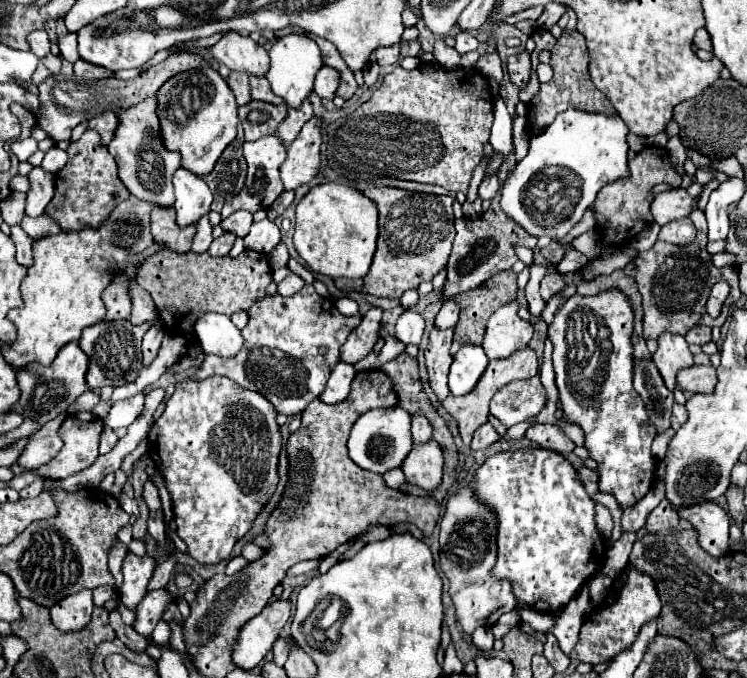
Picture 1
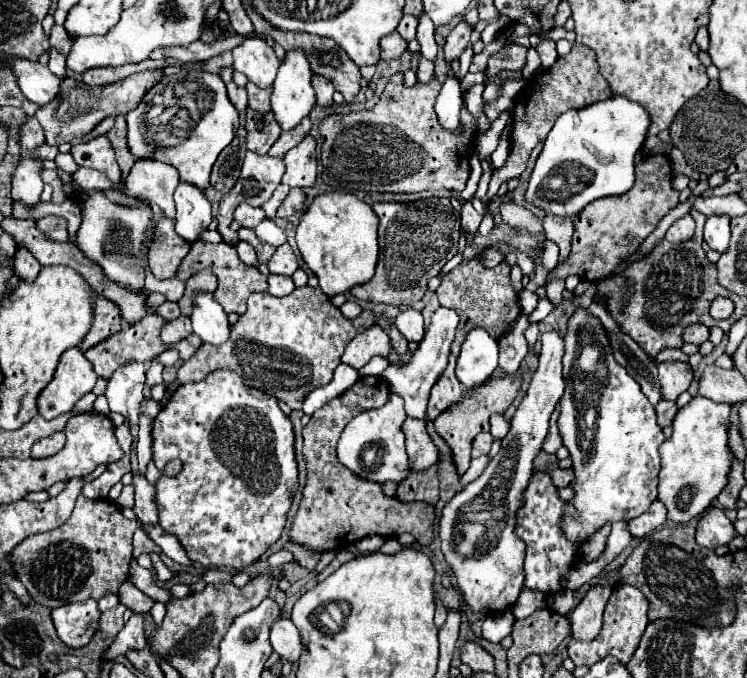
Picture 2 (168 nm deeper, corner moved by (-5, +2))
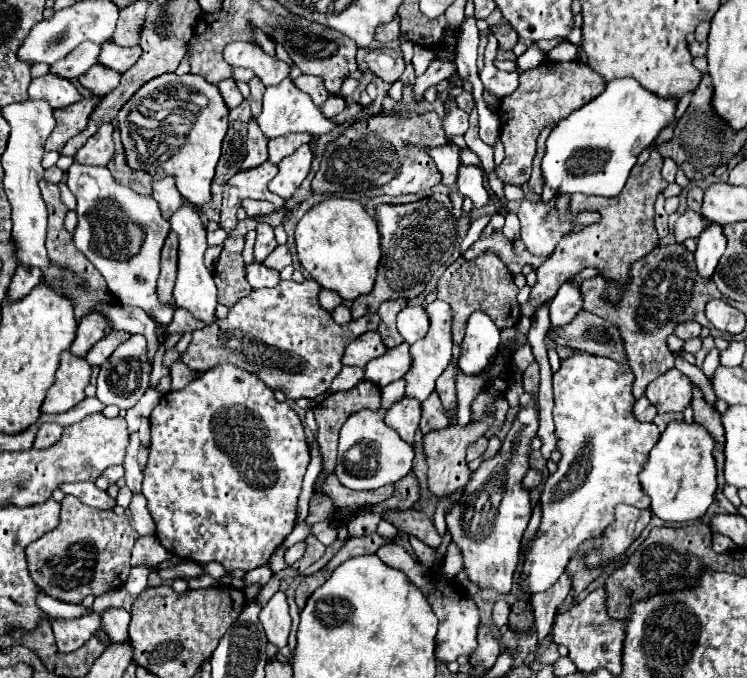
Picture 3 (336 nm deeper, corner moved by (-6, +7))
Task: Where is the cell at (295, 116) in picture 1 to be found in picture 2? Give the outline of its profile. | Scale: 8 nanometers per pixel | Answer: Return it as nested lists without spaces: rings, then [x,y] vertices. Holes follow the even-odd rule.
[[[307,117],[307,119],[303,119],[303,123],[299,123],[299,127],[295,127],[293,131],[281,133],[281,137],[279,137],[279,139],[273,143],[273,147],[269,149],[269,155],[271,155],[271,157],[285,157],[285,153],[287,153],[289,149],[293,149],[297,143],[303,141],[303,137],[309,133],[309,129],[311,129],[311,121],[309,121],[309,117]]]

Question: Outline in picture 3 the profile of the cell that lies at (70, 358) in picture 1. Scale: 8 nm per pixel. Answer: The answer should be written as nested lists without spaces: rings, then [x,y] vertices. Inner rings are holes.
[[[64,350],[60,356],[60,368],[56,372],[54,386],[48,390],[42,404],[42,412],[60,414],[84,400],[84,388],[90,384],[90,364],[86,358],[74,356],[70,350]]]

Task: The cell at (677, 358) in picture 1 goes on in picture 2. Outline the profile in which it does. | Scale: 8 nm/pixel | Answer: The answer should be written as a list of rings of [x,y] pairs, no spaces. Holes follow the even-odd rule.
[[[659,363],[659,389],[661,397],[675,401],[693,381],[693,369],[689,363]]]

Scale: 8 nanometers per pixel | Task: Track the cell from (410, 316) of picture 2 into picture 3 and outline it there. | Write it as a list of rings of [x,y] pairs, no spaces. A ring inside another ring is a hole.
[[[406,306],[398,314],[398,332],[408,344],[424,338],[428,332],[428,314],[422,306]]]

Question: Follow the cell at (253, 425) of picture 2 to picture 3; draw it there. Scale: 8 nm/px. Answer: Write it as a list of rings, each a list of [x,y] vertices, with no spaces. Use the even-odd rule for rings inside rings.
[[[220,364],[186,388],[164,394],[150,414],[150,424],[152,442],[142,494],[148,500],[162,546],[184,560],[216,560],[226,570],[248,572],[264,566],[296,526],[296,502],[310,464],[310,450],[298,414],[286,402],[278,402],[256,374]]]

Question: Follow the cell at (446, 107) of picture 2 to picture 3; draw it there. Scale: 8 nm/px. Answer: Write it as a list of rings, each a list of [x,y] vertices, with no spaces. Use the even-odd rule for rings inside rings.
[[[448,96],[444,100],[442,126],[444,126],[444,132],[448,134],[448,138],[464,136],[468,132],[468,118],[470,118],[470,114],[464,112],[462,108],[458,108],[458,102],[454,96]]]

